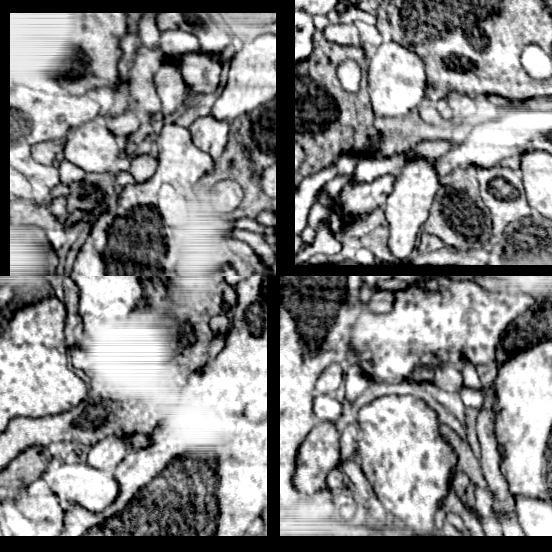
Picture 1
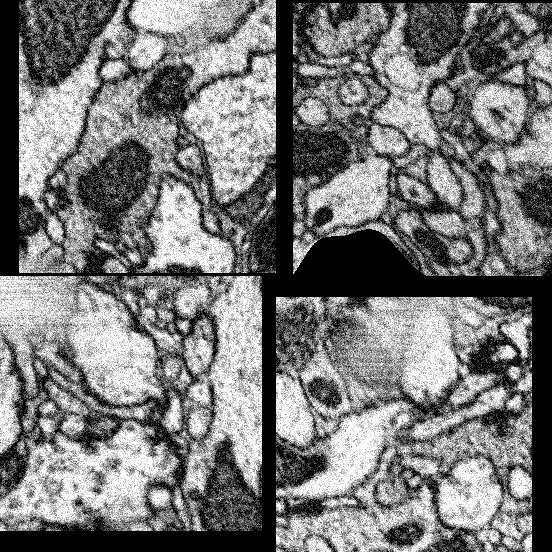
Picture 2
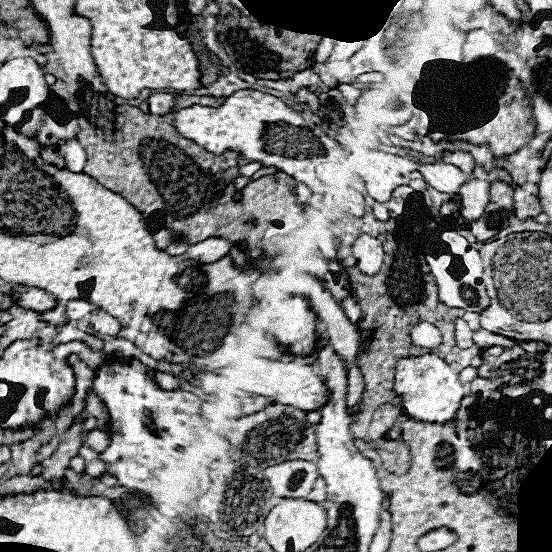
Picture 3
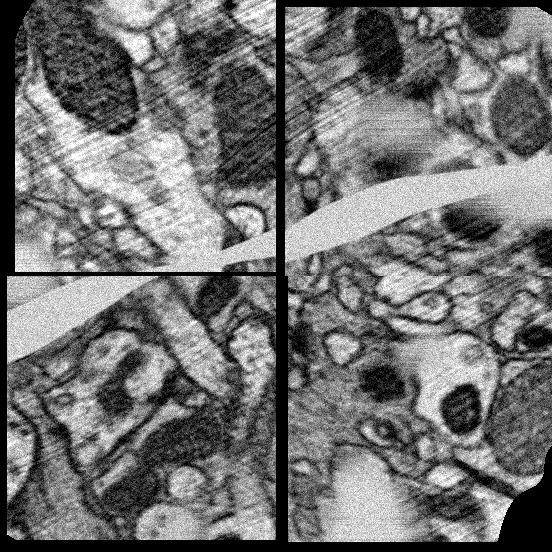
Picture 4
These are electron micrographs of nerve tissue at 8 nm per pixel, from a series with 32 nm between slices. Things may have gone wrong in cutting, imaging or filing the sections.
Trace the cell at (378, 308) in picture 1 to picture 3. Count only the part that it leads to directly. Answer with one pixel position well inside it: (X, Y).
(168, 382)

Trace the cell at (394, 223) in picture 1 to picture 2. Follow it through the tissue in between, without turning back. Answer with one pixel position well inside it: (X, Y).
(430, 365)

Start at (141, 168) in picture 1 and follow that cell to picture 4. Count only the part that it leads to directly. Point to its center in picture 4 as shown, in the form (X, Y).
(408, 247)

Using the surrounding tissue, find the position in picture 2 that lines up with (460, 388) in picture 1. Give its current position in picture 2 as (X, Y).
(58, 419)

